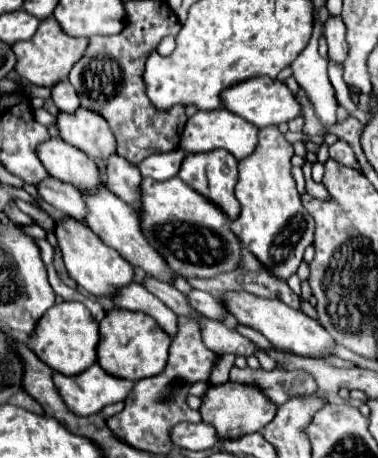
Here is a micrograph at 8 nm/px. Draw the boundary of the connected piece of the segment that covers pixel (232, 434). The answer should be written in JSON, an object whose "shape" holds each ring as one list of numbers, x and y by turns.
{"shape":[[225,382,225,384,209,384,207,396,201,400,201,416,205,424,211,424,221,440,237,440,239,436,247,432,259,432,263,426,267,426,275,416,277,406,269,402,259,388,251,384,237,384,237,382]]}

